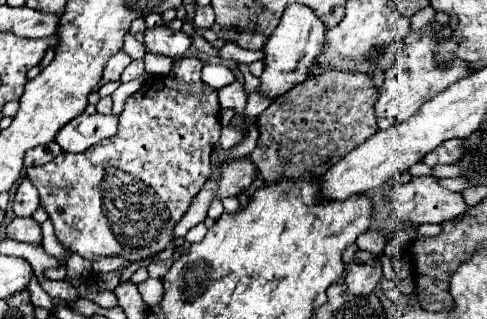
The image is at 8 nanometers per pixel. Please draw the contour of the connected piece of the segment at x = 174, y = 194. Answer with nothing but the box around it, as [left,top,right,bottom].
[26,57,220,263]

